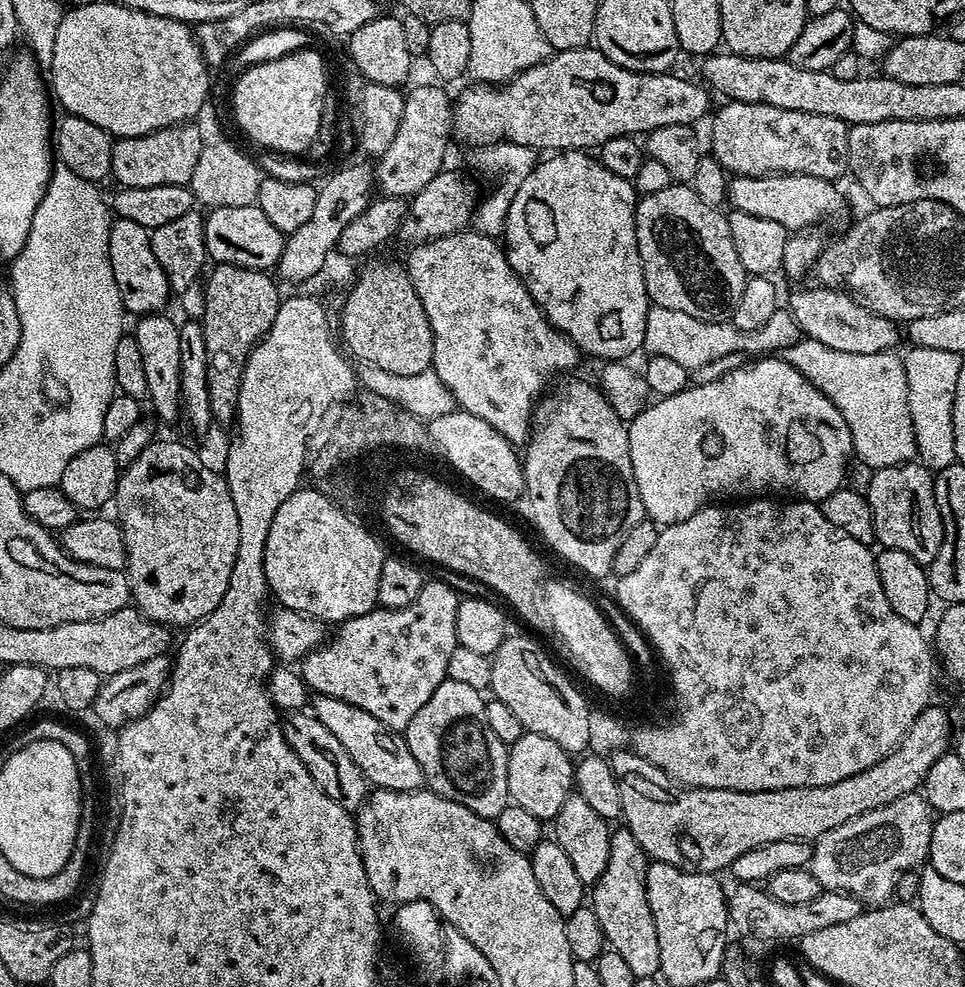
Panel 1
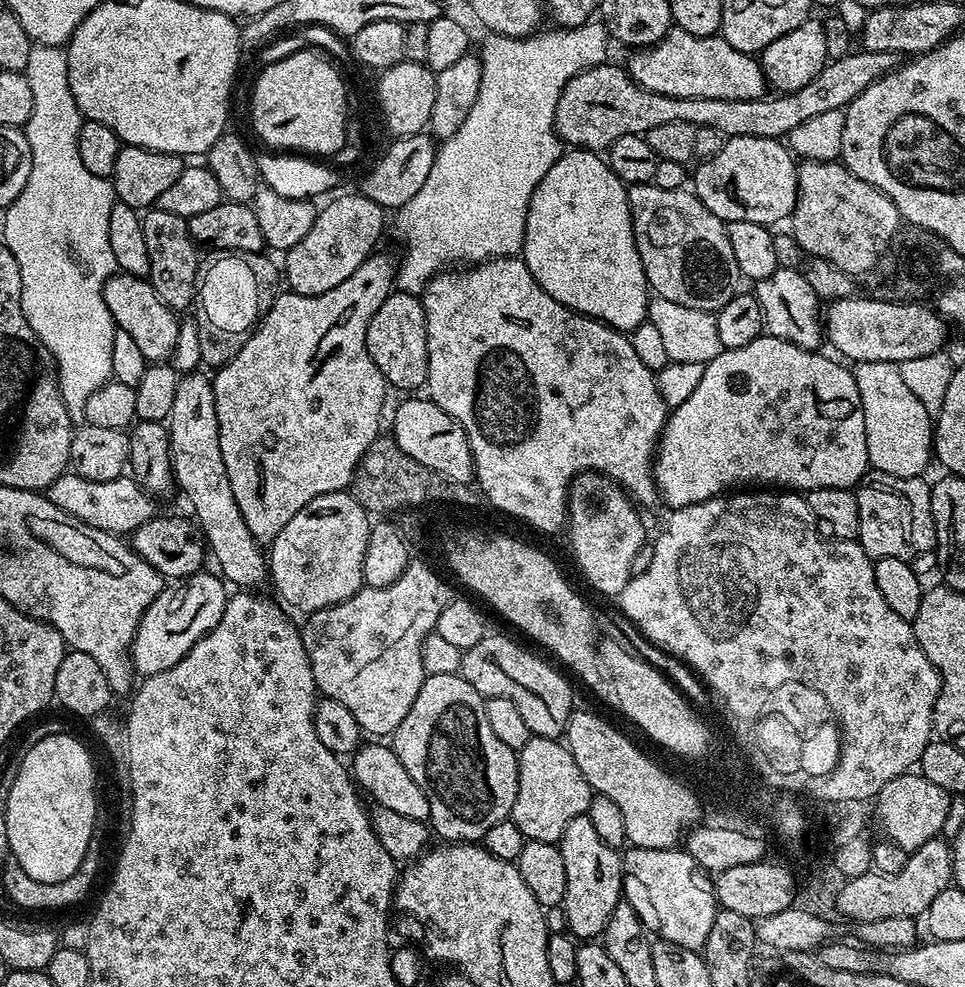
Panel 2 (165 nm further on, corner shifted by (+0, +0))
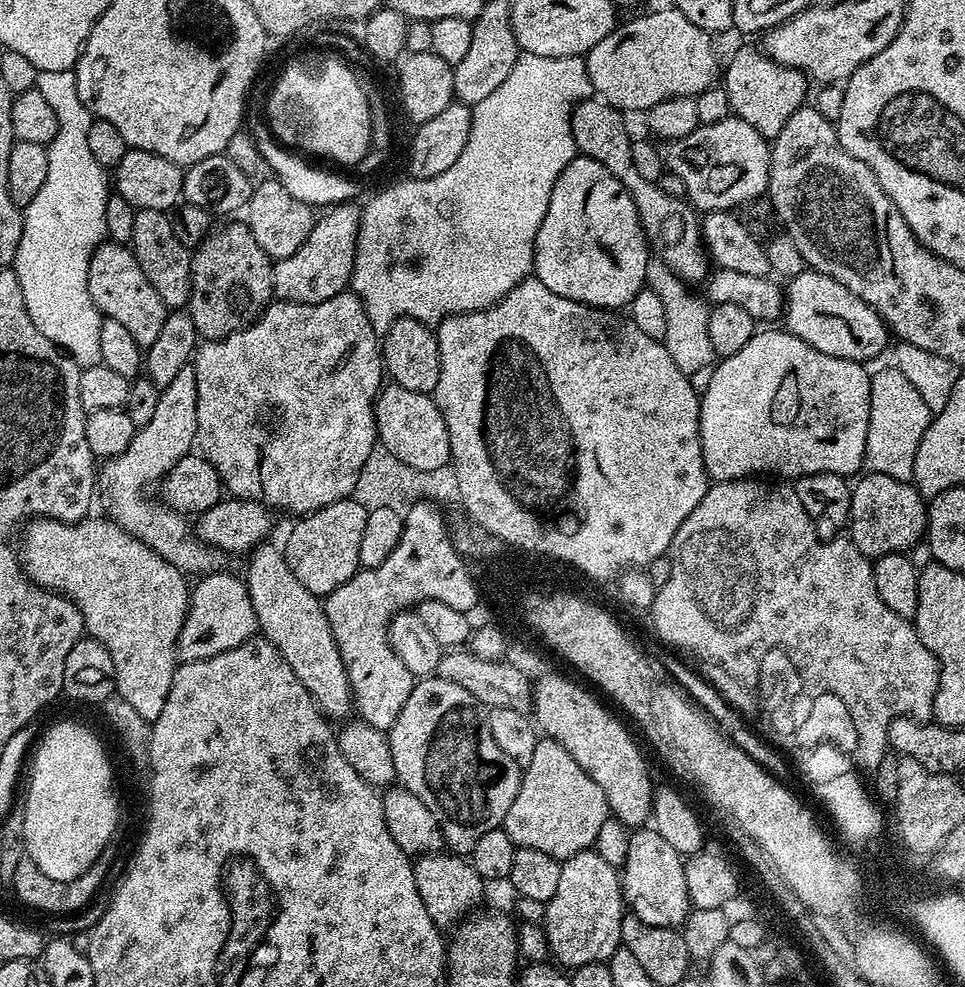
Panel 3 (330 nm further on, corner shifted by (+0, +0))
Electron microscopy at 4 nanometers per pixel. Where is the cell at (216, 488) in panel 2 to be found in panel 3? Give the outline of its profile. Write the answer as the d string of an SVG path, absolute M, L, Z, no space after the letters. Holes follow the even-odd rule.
M272 542L256 545L247 553L246 560L248 569L242 572L242 579L248 587L250 602L254 602L256 627L263 639L270 641L282 658L286 658L290 670L298 674L298 682L306 686L321 712L333 721L343 721L354 708L352 687L338 654L321 597L310 594L310 590L294 578L294 570L290 570L283 551L277 545L275 548Z

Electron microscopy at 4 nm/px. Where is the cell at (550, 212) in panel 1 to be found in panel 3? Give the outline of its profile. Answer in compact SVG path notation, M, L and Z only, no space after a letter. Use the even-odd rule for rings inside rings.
M577 154L558 174L554 190L550 190L546 218L542 218L542 226L538 226L532 259L532 272L536 279L546 286L546 290L562 294L562 298L589 304L591 308L620 310L631 304L634 294L645 287L649 259L650 249L644 239L640 215L622 182L614 178L602 162Z

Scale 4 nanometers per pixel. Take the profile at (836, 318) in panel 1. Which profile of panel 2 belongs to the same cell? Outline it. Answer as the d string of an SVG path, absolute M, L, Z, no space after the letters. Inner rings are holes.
M781 266L770 274L770 278L755 281L754 295L758 306L762 306L764 332L774 338L782 338L799 348L813 350L822 344L822 301L810 290L810 282L795 267Z

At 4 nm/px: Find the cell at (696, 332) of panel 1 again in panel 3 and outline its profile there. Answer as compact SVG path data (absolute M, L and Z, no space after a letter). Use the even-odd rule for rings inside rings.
M659 258L649 259L644 283L654 290L654 294L658 294L662 307L666 310L666 334L662 343L670 358L674 358L674 366L689 374L694 370L712 368L717 355L714 346L710 346L709 305L694 296L689 285L678 279Z

